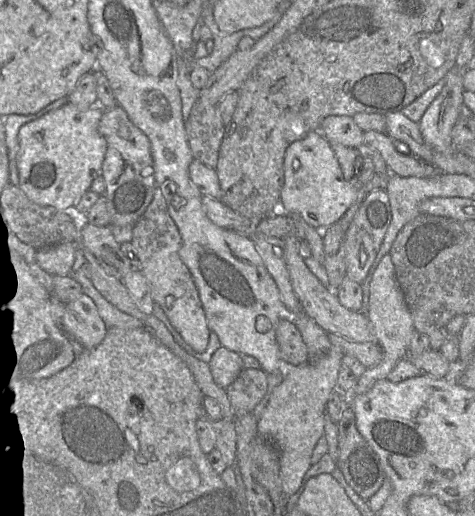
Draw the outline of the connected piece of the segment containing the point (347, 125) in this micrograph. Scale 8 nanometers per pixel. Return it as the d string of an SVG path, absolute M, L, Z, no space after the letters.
M328 116L322 121L319 132L330 144L342 144L356 149L364 144L364 131L351 116Z

